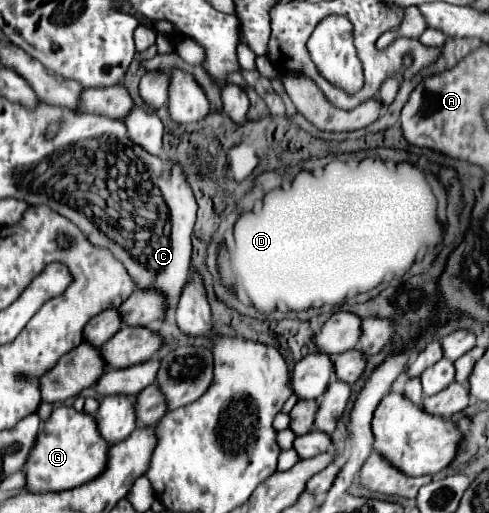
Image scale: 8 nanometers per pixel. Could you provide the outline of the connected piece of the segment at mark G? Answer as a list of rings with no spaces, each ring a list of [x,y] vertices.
[[[54,408],[50,420],[44,424],[36,446],[32,450],[32,460],[28,464],[28,490],[30,492],[60,492],[86,482],[96,480],[108,466],[110,444],[102,438],[94,416],[86,412],[76,412],[74,408]]]

